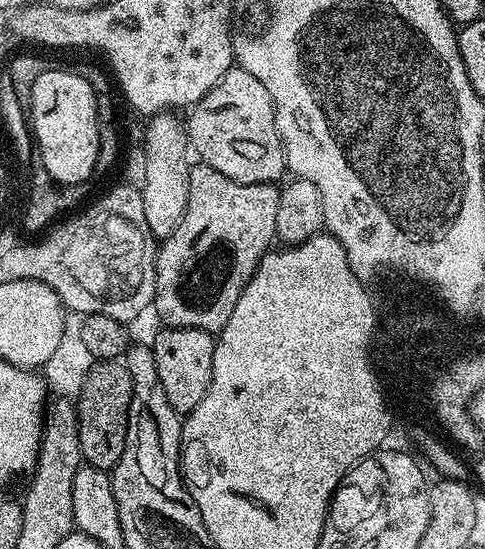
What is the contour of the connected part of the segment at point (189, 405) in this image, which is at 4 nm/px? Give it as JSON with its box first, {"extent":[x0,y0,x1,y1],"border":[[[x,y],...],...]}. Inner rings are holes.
{"extent":[152,328,215,415],"border":[[[159,328],[159,333],[152,340],[156,371],[160,371],[160,387],[164,387],[164,395],[168,395],[168,403],[179,415],[191,413],[208,395],[208,387],[212,379],[212,359],[214,358],[215,334],[203,329]]]}

